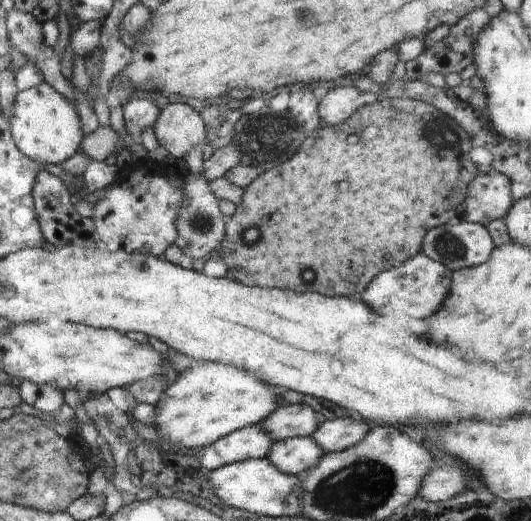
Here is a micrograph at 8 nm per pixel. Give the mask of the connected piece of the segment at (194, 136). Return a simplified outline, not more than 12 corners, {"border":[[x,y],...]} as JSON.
{"border":[[165,103],[153,128],[173,157],[208,143],[207,126],[184,103]]}

